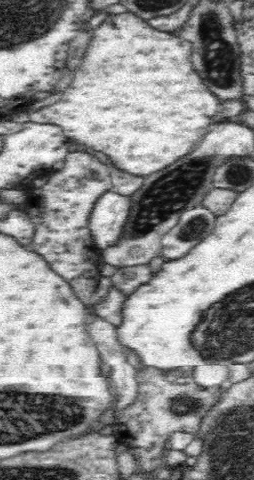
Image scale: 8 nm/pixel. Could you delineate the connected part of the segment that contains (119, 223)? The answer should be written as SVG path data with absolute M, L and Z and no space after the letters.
M109 190L97 198L89 214L87 226L96 249L104 250L119 240L129 210L129 196L121 196Z

